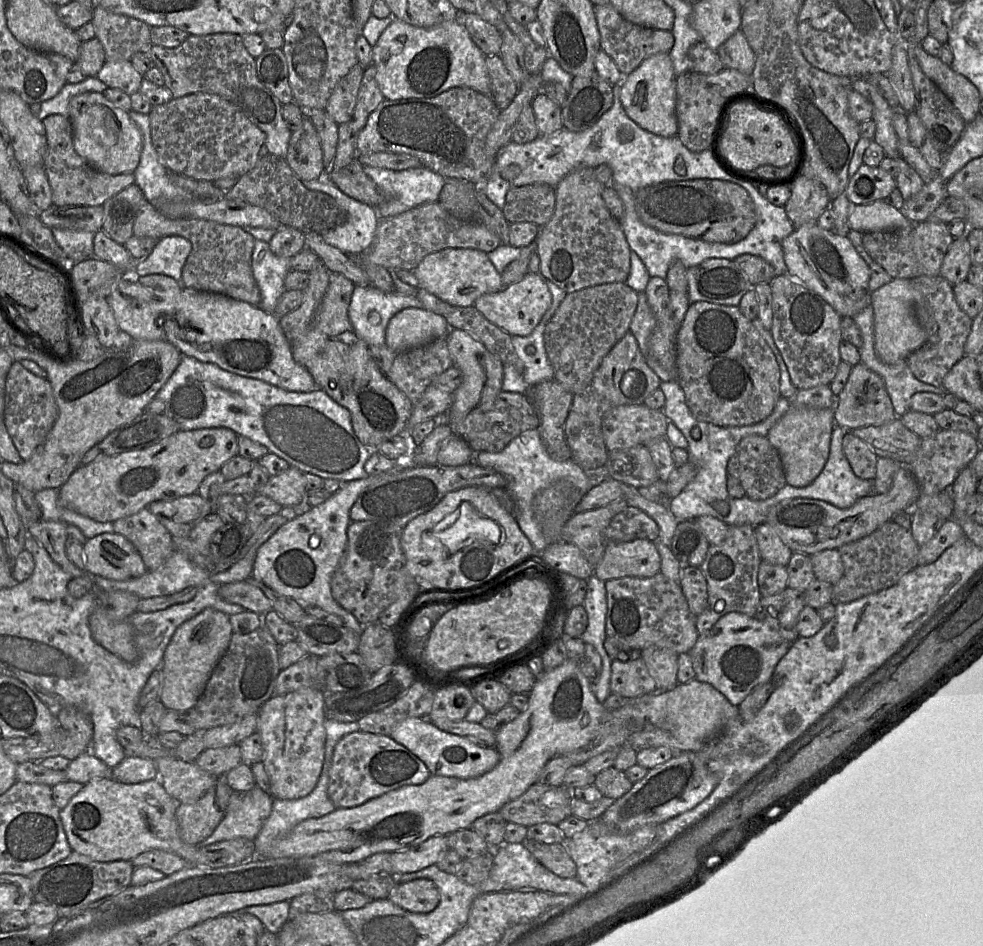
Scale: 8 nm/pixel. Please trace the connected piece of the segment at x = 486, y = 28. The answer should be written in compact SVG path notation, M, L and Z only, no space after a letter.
M455 10L456 20L468 31L473 42L483 54L499 55L502 37L497 28L479 15Z

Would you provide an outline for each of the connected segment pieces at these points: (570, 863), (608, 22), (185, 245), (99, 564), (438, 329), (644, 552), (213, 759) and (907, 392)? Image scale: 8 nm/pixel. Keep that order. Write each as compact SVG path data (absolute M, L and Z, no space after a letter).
M526 839L523 845L544 867L561 878L576 877L576 865L566 848L566 841L545 844Z
M611 3L594 8L600 33L600 49L612 58L624 77L631 74L646 58L658 53L669 53L673 47L674 37L670 31L634 24L624 19Z
M169 235L159 238L149 256L136 260L132 274L134 277L163 274L182 282L182 270L191 249L191 242L182 236Z
M103 533L83 543L84 570L93 577L130 580L147 569L134 545L123 535Z
M406 309L391 318L385 341L392 351L398 353L446 337L450 330L441 315L425 309Z
M653 541L607 542L594 575L602 581L623 577L648 578L660 573L660 565L660 555Z
M239 745L206 748L194 763L216 777L224 776L241 763L241 749Z
M870 305L853 319L862 336L862 345L859 348L860 362L882 377L898 417L910 411L910 400L914 394L930 392L944 395L948 392L943 386L936 387L919 381L911 372L906 361L899 361L896 364L885 364L878 359L874 346L873 309Z

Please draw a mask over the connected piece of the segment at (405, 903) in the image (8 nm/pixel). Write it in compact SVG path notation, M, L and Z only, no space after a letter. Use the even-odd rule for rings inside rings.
M416 879L398 883L387 899L406 911L429 913L438 906L440 895L433 881Z

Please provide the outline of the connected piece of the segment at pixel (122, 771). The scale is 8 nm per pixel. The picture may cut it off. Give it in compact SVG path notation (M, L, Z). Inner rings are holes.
M125 757L111 768L112 778L124 784L136 784L158 778L154 760L141 757Z

